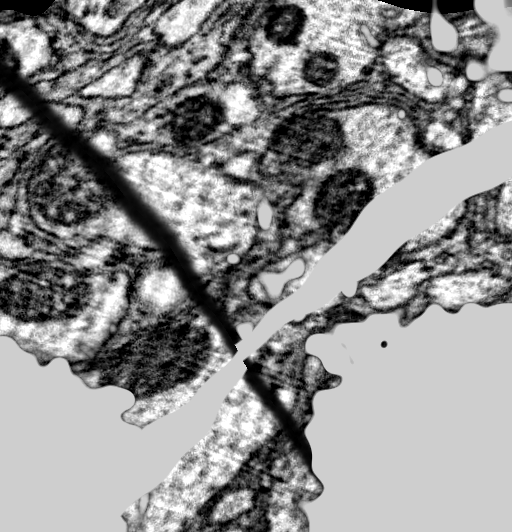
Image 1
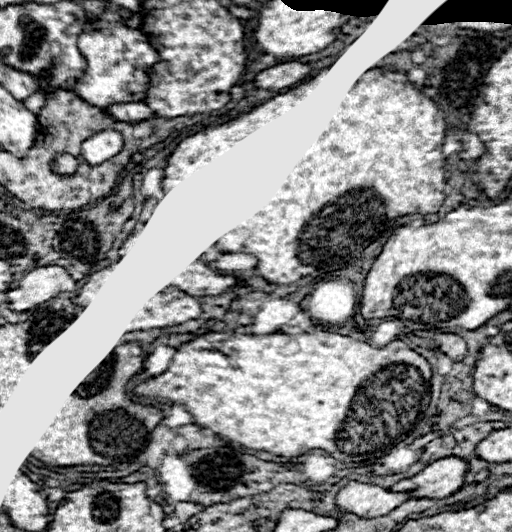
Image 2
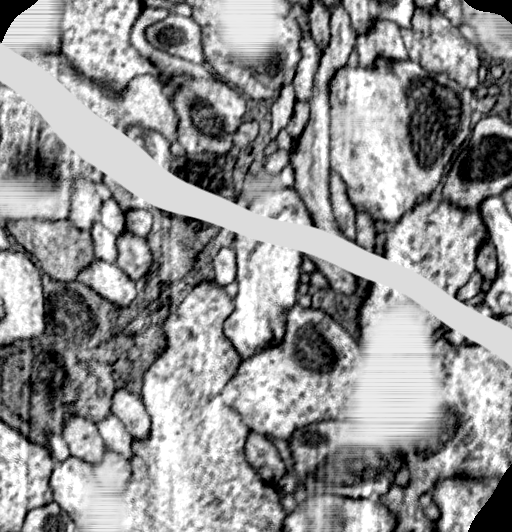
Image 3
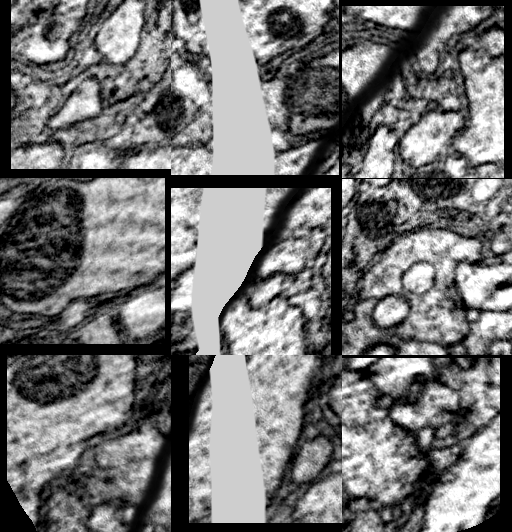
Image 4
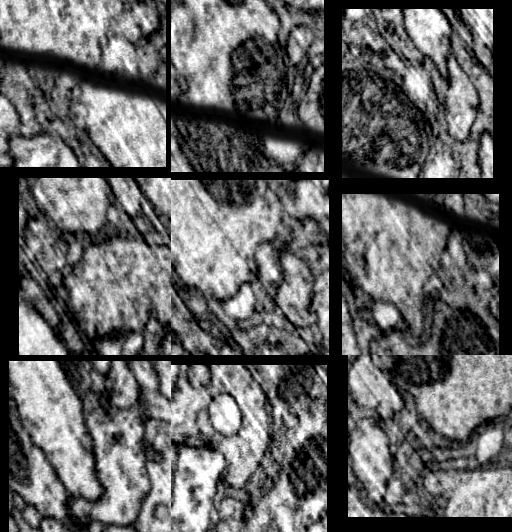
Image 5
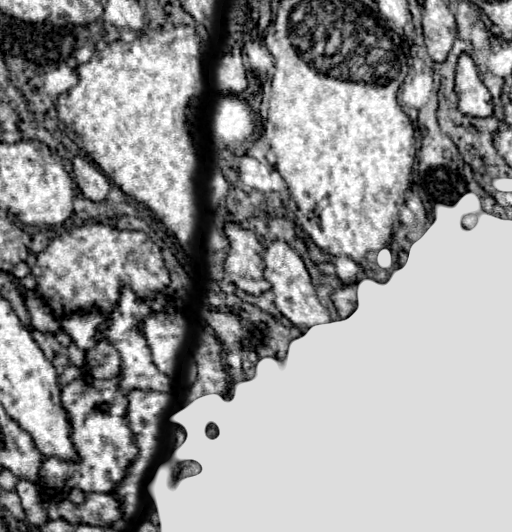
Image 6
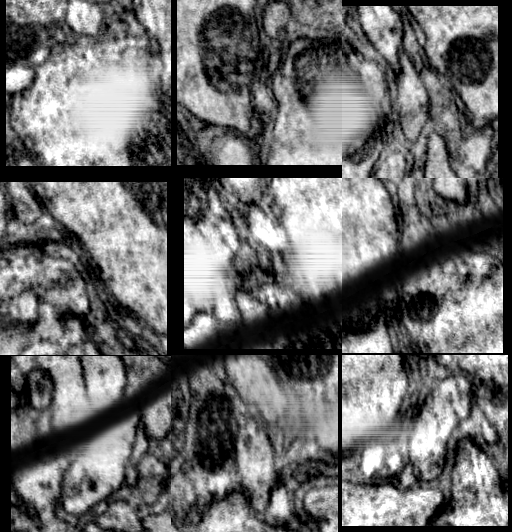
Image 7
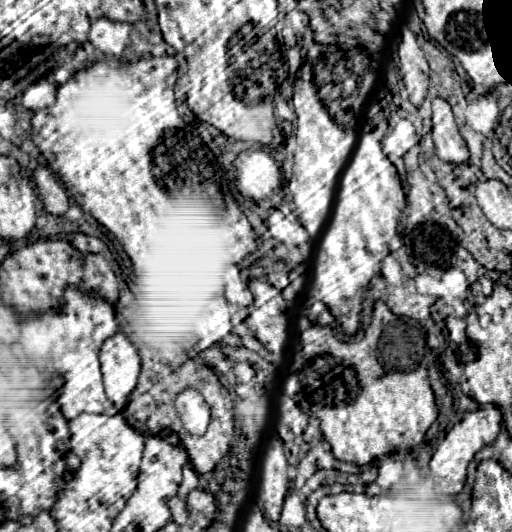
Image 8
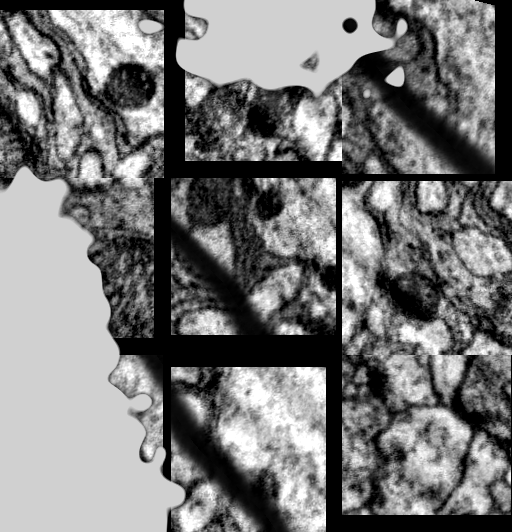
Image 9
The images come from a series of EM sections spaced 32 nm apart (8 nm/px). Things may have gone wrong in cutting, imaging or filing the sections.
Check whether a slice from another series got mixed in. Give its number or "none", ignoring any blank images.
3

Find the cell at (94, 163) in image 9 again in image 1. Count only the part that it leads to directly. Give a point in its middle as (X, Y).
(121, 80)

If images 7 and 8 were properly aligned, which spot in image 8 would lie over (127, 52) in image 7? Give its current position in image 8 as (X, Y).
(153, 71)

